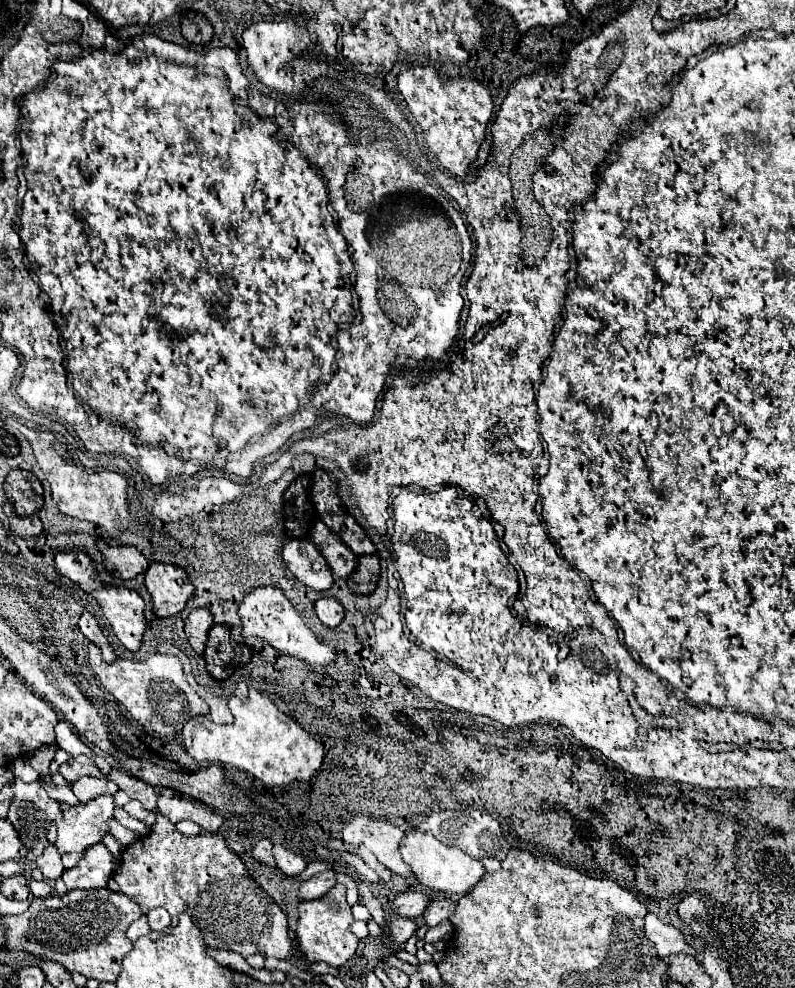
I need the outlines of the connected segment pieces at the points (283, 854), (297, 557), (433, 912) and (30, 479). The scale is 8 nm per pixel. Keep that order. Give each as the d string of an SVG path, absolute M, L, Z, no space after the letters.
M273 845L273 857L277 867L287 875L299 875L307 867L307 861L301 855L285 849L283 845Z
M291 539L283 545L283 559L291 573L305 585L327 591L333 585L333 573L311 539Z
M435 899L427 909L425 909L425 915L423 915L423 919L425 919L425 923L429 925L429 927L435 927L435 925L439 925L439 923L443 923L443 921L449 921L451 919L451 915L455 913L455 909L457 909L457 903L453 901L453 899Z
M23 469L11 471L7 475L7 479L5 479L5 493L7 493L7 499L15 505L17 515L33 515L33 513L37 513L43 507L43 485L29 471L23 471Z

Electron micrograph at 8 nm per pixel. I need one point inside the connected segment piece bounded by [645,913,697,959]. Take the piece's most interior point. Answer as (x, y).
(668, 940)

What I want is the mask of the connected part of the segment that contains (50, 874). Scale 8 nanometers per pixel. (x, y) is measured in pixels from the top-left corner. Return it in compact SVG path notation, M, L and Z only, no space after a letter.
M49 845L43 851L43 855L35 859L35 863L41 869L41 873L45 875L45 879L49 879L49 881L57 881L65 871L65 867L61 863L61 853L57 851L55 845Z

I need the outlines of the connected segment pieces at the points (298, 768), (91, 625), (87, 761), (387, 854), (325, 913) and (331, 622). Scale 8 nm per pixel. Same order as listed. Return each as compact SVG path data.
M249 689L249 699L229 699L233 713L231 725L217 725L207 715L191 717L183 727L183 745L195 761L221 761L231 767L245 769L261 779L265 785L289 785L291 781L309 781L323 761L323 747L301 729L289 715L281 713L277 705Z
M83 611L81 619L79 619L79 629L81 629L81 633L83 633L89 641L93 641L93 643L103 651L103 659L105 659L107 663L111 663L111 661L115 659L113 647L109 645L109 641L105 639L105 635L103 635L101 629L99 629L95 617L93 617L89 611Z
M79 755L79 757L69 759L67 763L63 763L63 765L59 767L59 773L61 773L69 783L77 781L77 779L83 777L83 775L103 777L103 773L99 771L99 767L97 767L97 765L93 763L93 759L87 757L87 755Z
M359 815L343 825L341 835L343 835L345 843L365 845L395 875L411 873L409 865L403 863L401 855L399 855L399 843L405 837L405 833L403 833L403 829L391 825L389 821Z
M335 885L321 899L299 903L299 923L297 923L297 943L307 961L323 961L331 967L343 965L357 949L359 939L349 931L353 923L351 907L345 901L345 887Z
M321 597L315 603L315 613L321 619L321 623L325 623L327 627L337 627L345 617L343 605L333 597Z

